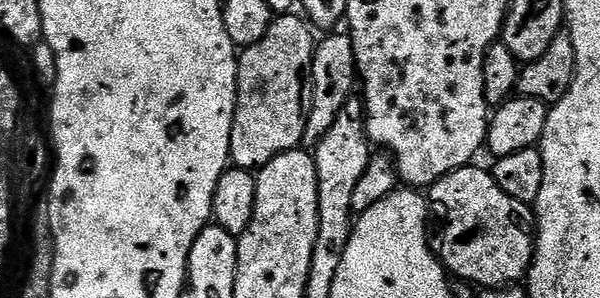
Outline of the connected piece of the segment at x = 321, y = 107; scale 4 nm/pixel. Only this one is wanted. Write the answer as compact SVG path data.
M326 34L326 36L317 41L314 50L314 61L312 62L312 70L310 71L310 94L308 100L308 111L306 113L306 129L304 130L304 138L302 144L306 146L316 146L326 137L328 130L332 130L332 122L336 122L336 118L340 118L340 114L347 111L346 103L350 100L354 88L356 92L356 81L359 79L358 63L356 62L356 50L352 46L349 35L334 36L338 34Z

